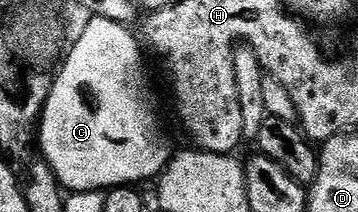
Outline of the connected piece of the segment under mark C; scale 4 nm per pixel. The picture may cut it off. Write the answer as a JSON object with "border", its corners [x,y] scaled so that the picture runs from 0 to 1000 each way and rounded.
{"border":[[[271,80],[251,99],[223,151],[198,259],[193,236],[173,278],[142,396],[142,448],[131,458],[120,552],[109,561],[103,684],[120,712],[120,750],[148,792],[165,873],[187,906],[296,906],[316,877],[399,868],[388,858],[408,840],[441,844],[483,741],[478,670],[422,486],[422,406],[411,392],[402,222],[391,184],[377,184],[346,108]]]}

